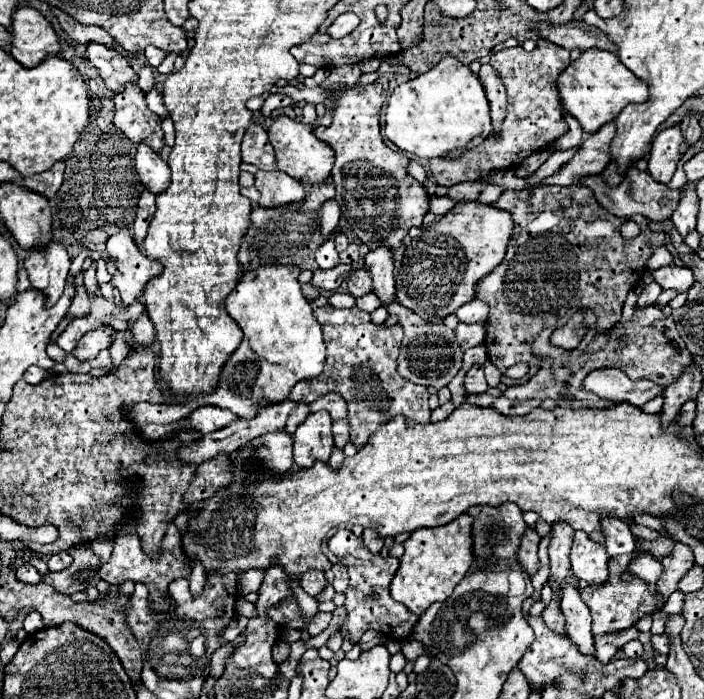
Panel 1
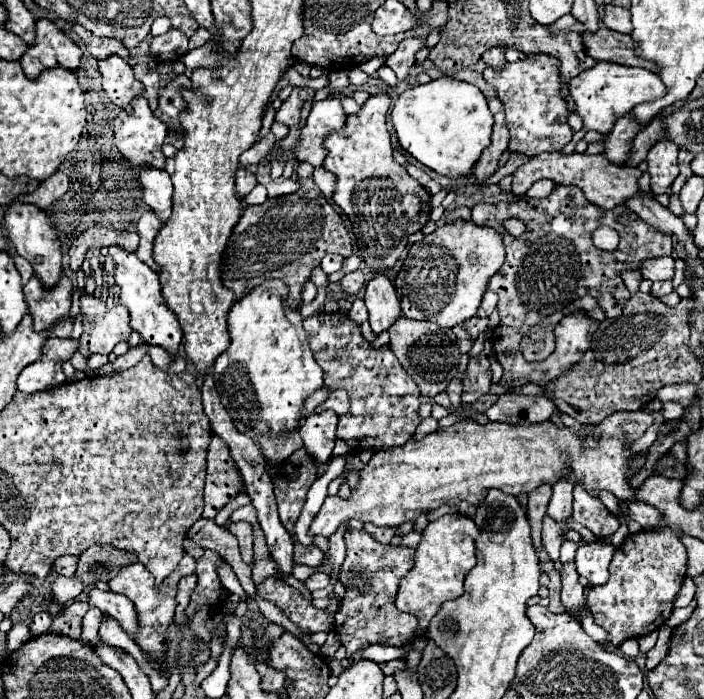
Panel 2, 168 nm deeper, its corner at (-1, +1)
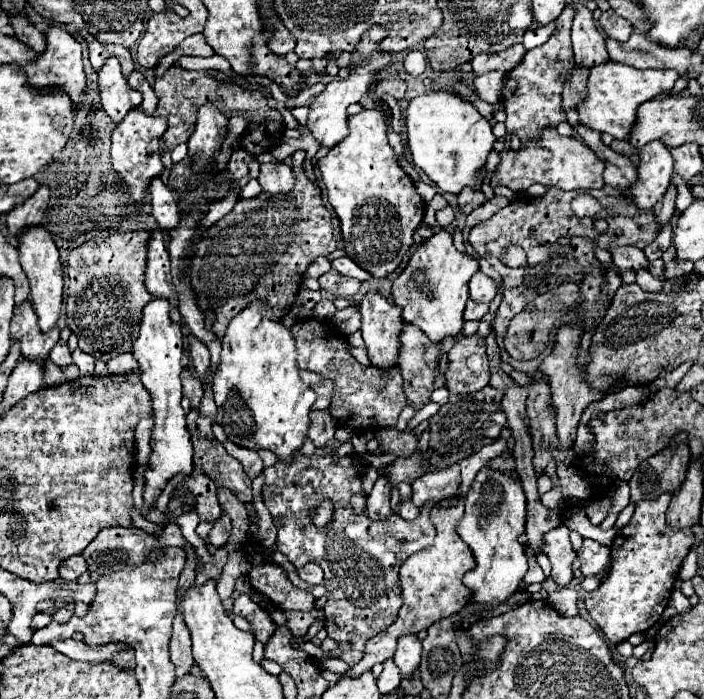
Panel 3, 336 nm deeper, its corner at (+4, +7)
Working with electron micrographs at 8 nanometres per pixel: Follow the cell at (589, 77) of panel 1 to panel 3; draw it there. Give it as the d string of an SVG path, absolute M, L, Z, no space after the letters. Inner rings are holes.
M604 62L600 66L594 66L588 76L586 84L586 98L576 106L580 114L580 122L592 130L608 132L610 136L618 140L626 140L630 134L630 128L634 124L636 108L652 100L658 94L668 94L676 82L678 74L676 70L638 70L626 64L618 62Z

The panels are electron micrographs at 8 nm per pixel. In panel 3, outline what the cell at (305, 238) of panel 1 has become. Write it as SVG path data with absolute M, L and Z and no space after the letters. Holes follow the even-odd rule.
M303 150L296 151L291 156L292 169L298 184L288 194L268 194L262 192L256 198L240 198L232 212L228 212L224 218L220 218L202 238L202 242L196 246L192 264L190 264L190 280L192 290L198 298L198 304L202 310L216 308L216 324L214 334L222 338L230 318L234 318L248 302L266 296L268 304L272 306L272 312L276 320L282 320L298 296L300 278L306 272L306 268L318 258L318 256L330 256L336 250L336 236L332 226L332 216L322 204L320 188L316 182L312 182L303 170L306 153Z

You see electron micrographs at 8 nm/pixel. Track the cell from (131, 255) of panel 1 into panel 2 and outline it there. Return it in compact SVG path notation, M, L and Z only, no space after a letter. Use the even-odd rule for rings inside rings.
M111 246L109 248L109 256L115 262L115 282L121 288L121 302L129 308L131 314L131 328L139 334L141 344L147 346L159 346L163 350L167 350L171 354L171 358L175 358L179 354L179 344L183 340L183 332L179 326L177 316L173 314L173 310L165 304L163 296L161 296L161 284L159 284L159 276L157 272L153 272L147 264L143 264L135 254L119 248L119 246Z

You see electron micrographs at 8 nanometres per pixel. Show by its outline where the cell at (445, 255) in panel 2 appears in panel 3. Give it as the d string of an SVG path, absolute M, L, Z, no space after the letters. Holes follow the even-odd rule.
M448 230L436 232L432 238L412 250L406 268L392 284L392 298L402 308L402 320L416 324L432 342L442 342L444 336L458 334L464 326L462 312L470 298L468 282L478 270L478 260L456 250Z

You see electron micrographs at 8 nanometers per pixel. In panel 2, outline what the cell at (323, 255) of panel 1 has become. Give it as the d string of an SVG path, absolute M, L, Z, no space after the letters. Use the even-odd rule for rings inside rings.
M327 254L327 256L323 258L323 262L321 262L321 268L323 268L327 274L341 270L341 266L343 266L343 258L341 258L339 254Z

